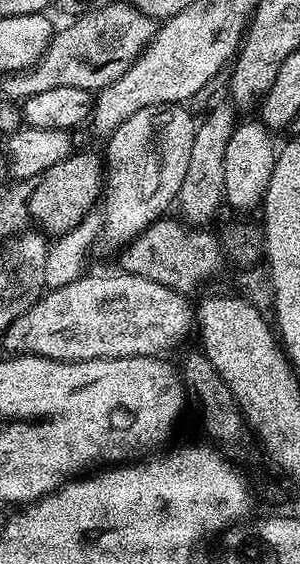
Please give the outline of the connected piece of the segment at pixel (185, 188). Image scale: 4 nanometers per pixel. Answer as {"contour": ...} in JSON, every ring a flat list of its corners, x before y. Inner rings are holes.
{"contour":[[234,103,215,104,207,112,204,120,195,125,193,150,189,150,189,167,185,169,185,178,181,182,181,190,177,197,178,203,183,203,182,215,192,225,203,226,215,216,219,203,224,203,225,197,225,146,229,146,229,138,237,123,237,108]]}

